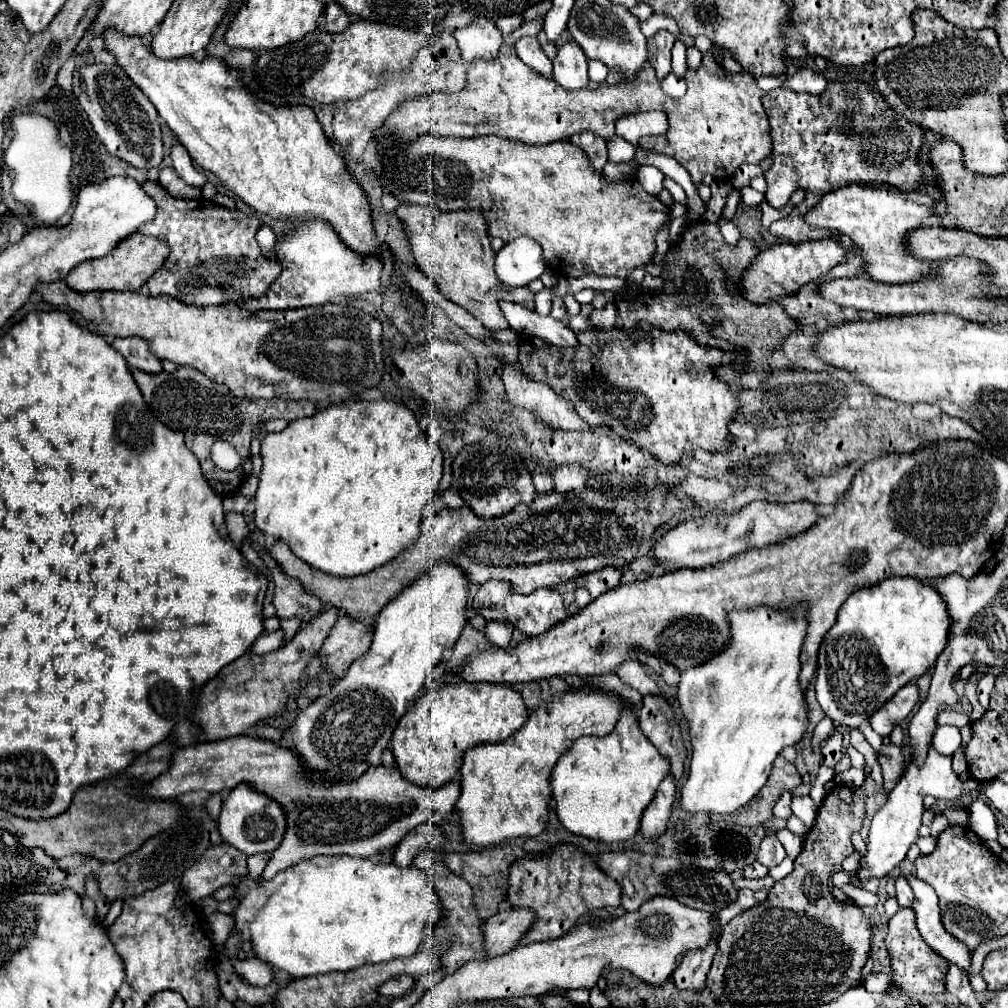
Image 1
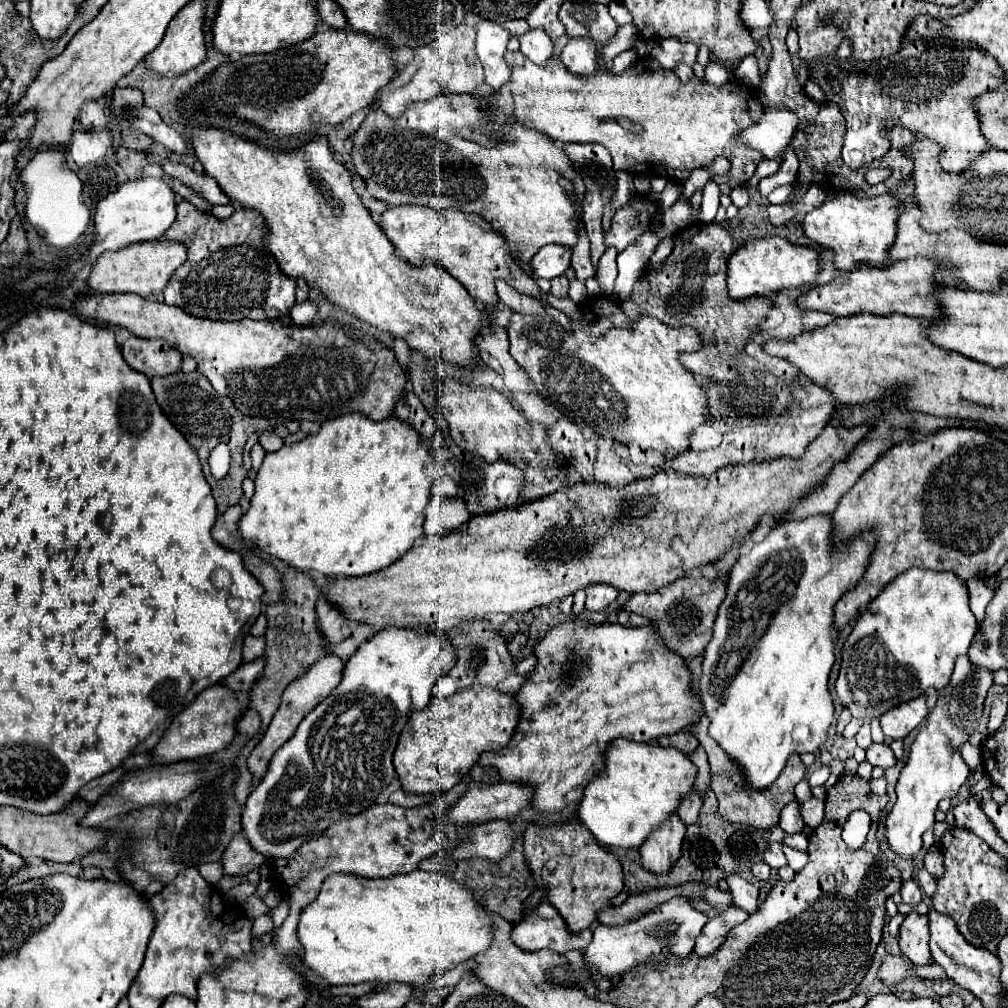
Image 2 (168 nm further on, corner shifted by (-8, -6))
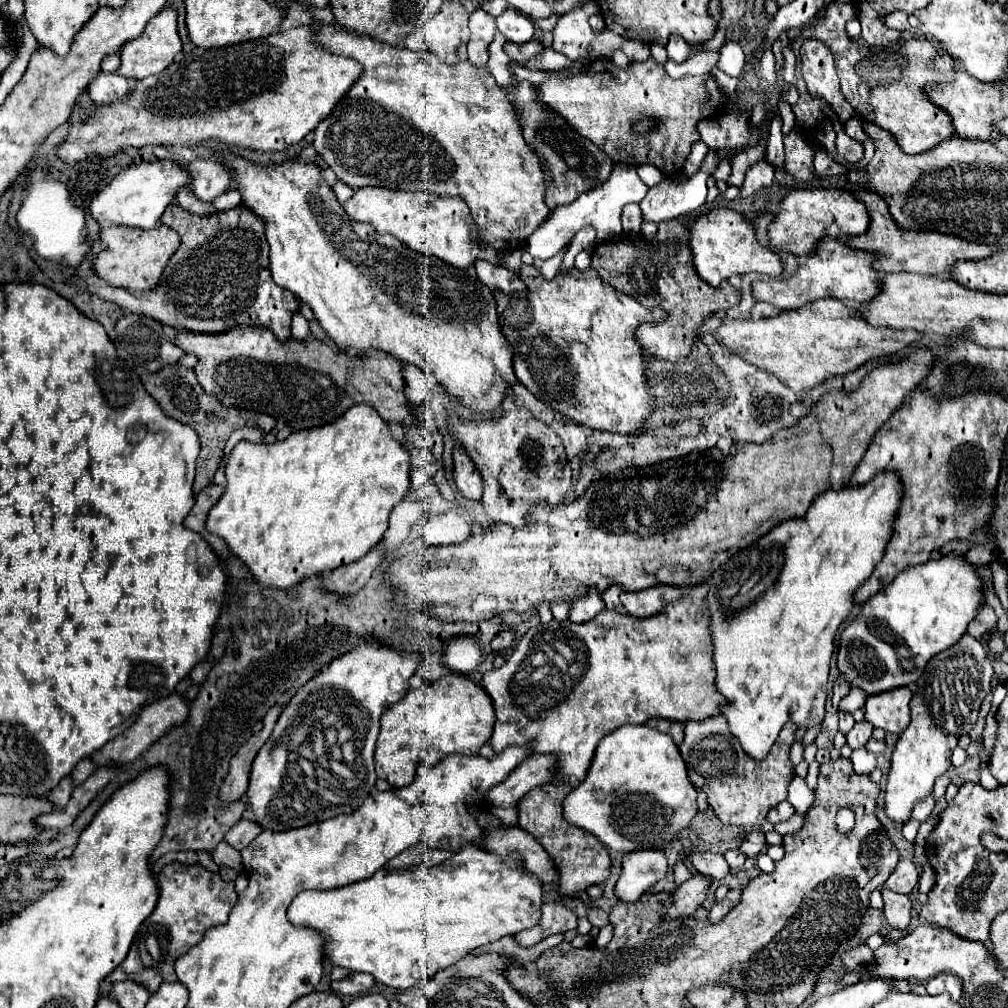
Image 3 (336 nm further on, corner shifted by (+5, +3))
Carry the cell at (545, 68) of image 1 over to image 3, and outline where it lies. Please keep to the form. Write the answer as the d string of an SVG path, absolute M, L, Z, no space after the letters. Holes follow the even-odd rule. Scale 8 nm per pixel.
M509 7L503 15L497 17L497 29L511 43L517 43L517 45L531 41L535 35L533 21L529 21L529 17L525 17L523 13L517 13L517 9L513 9L513 7Z

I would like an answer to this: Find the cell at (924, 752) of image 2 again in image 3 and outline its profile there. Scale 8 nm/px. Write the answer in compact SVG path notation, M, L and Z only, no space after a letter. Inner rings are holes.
M963 635L953 647L937 653L929 665L925 667L923 675L917 681L917 691L911 699L911 723L901 733L893 757L891 767L887 773L887 791L885 791L885 813L895 823L907 823L911 819L913 807L933 793L933 783L937 777L945 775L951 769L951 753L957 747L957 733L959 725L973 725L977 721L977 713L981 707L983 697L989 693L989 683L993 677L993 667L985 655L985 649L977 639L971 635Z

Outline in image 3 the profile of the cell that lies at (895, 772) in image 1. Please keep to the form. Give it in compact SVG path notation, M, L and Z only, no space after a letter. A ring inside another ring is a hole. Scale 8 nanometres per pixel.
M861 721L861 723L855 723L855 727L847 733L847 745L851 749L861 749L867 745L867 741L871 739L871 733L873 733L873 727L867 723L867 721Z

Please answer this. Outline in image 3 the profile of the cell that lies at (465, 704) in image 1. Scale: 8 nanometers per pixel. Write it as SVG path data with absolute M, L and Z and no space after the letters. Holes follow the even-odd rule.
M449 673L433 683L423 683L419 689L411 689L397 705L391 705L381 717L381 733L375 747L377 775L391 783L391 787L405 787L415 781L419 765L437 765L447 755L477 755L479 747L491 739L495 725L493 701L483 687L473 683L461 673Z

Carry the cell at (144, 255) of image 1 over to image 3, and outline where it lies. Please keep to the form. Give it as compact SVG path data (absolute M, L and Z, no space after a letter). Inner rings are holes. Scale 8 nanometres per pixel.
M111 225L101 229L99 241L105 245L105 249L93 259L95 275L111 287L123 287L133 293L153 289L167 261L179 247L179 235L165 225L157 225L153 229L129 229Z

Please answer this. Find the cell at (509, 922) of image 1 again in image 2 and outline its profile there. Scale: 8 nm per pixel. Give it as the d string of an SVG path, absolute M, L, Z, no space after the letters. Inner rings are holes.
M542 902L534 914L526 916L518 926L514 926L514 942L522 946L522 950L558 950L558 954L564 954L574 948L586 948L592 942L592 930L580 930L570 932L564 918L558 914L558 910Z

